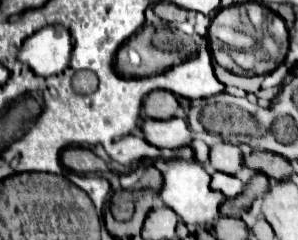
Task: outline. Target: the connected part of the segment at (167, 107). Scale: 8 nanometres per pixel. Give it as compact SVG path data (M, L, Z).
M163 90L151 92L143 102L145 116L153 118L153 120L169 120L169 118L173 118L177 108L179 108L179 102L177 102L175 94L173 92L163 92Z

